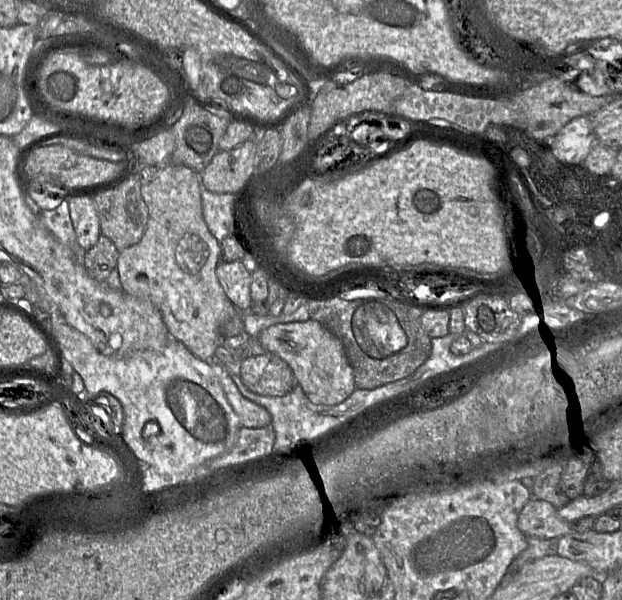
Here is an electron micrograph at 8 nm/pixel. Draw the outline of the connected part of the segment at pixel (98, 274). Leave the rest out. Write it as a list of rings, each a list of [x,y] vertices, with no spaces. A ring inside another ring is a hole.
[[[101,234],[97,244],[86,251],[84,266],[92,278],[98,282],[105,282],[117,267],[119,255],[115,244]]]

